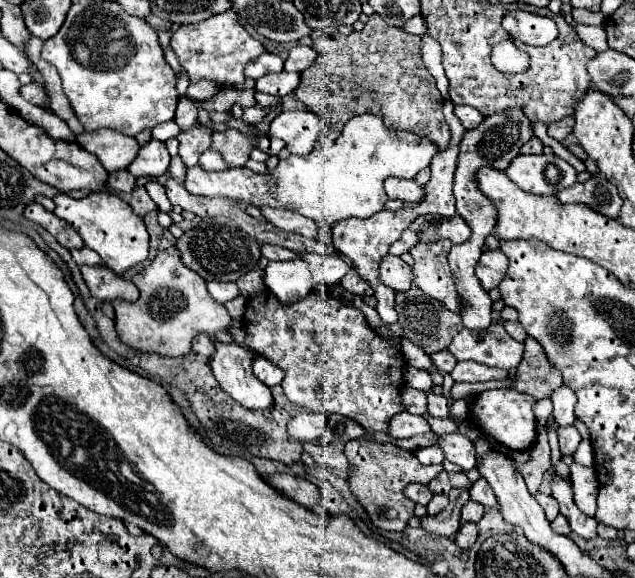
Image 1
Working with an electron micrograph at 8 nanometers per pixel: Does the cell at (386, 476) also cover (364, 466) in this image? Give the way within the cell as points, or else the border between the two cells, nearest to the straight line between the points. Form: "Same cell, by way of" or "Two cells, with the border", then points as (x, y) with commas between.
Same cell, by way of (382, 474)

